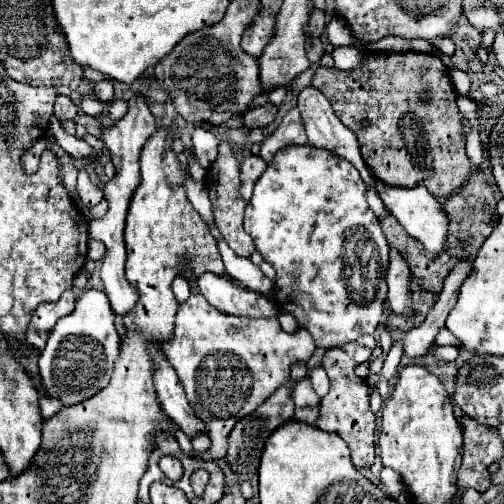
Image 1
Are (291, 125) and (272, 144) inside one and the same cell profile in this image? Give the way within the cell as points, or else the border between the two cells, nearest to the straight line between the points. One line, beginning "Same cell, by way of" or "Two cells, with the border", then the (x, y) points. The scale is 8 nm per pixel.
Same cell, by way of (285, 139)

